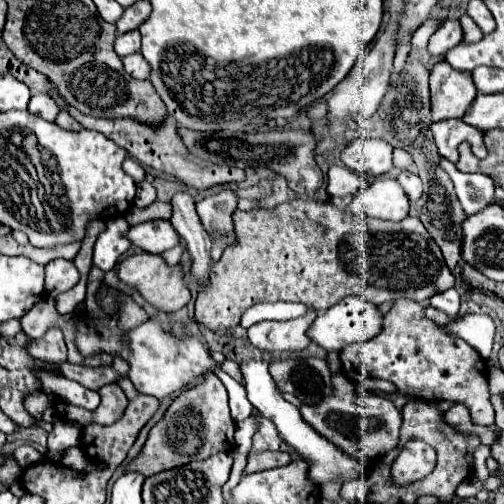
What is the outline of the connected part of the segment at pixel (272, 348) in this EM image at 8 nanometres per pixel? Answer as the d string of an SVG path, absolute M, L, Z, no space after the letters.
M309 312L303 318L287 322L257 322L247 330L247 336L253 346L263 352L301 352L309 346L305 330L313 322L317 312Z

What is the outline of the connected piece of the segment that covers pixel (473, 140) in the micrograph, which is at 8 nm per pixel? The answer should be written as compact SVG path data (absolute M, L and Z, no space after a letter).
M441 120L429 124L429 130L435 138L439 154L451 162L459 160L459 144L469 142L471 152L477 158L485 158L487 150L483 144L483 132L465 124L463 120Z

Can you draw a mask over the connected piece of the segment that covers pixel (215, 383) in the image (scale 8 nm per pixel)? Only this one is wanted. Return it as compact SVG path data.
M207 374L195 388L183 392L173 400L163 420L159 420L143 446L137 460L137 470L143 476L153 476L163 470L183 466L193 460L205 460L221 450L233 448L235 422L229 412L229 398L223 382L215 374Z

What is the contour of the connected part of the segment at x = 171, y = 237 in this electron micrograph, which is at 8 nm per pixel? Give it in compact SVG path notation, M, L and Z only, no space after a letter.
M163 218L141 222L141 224L133 226L127 232L127 238L149 254L163 254L165 250L175 248L179 244L179 236L177 236L173 224Z

